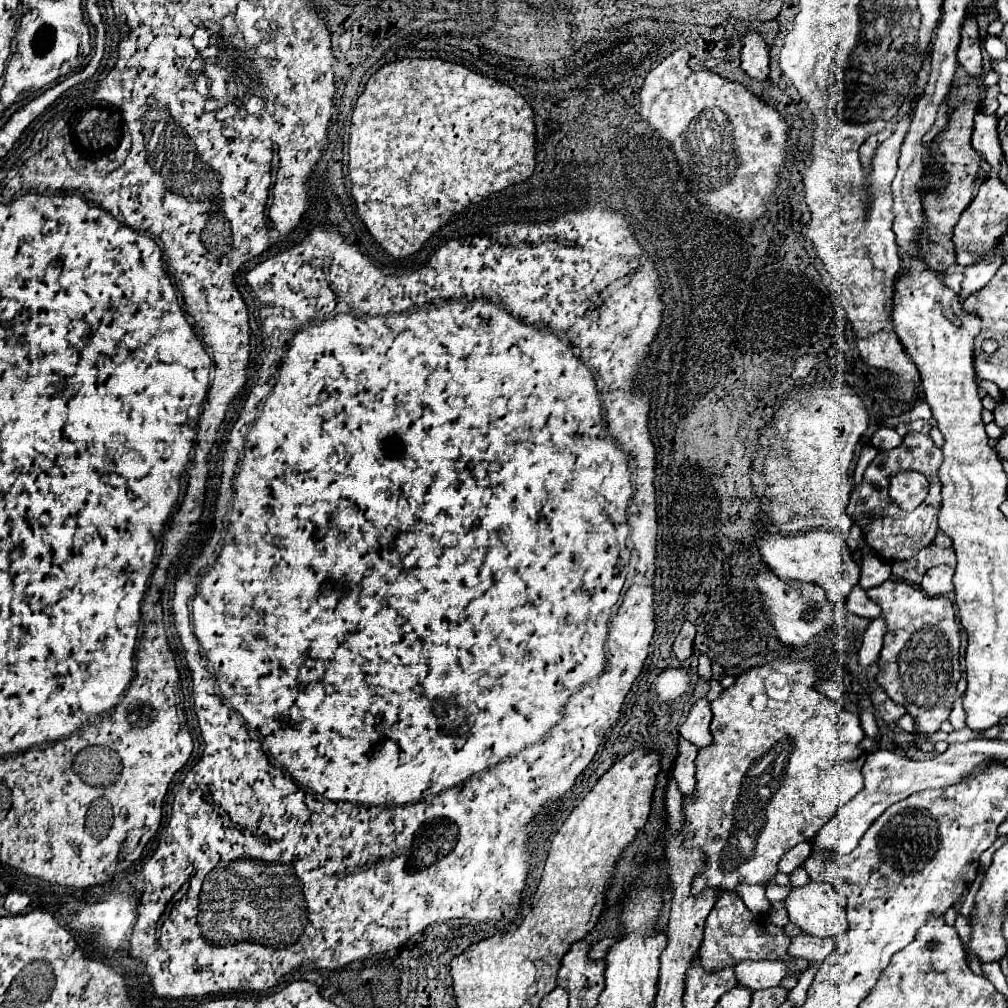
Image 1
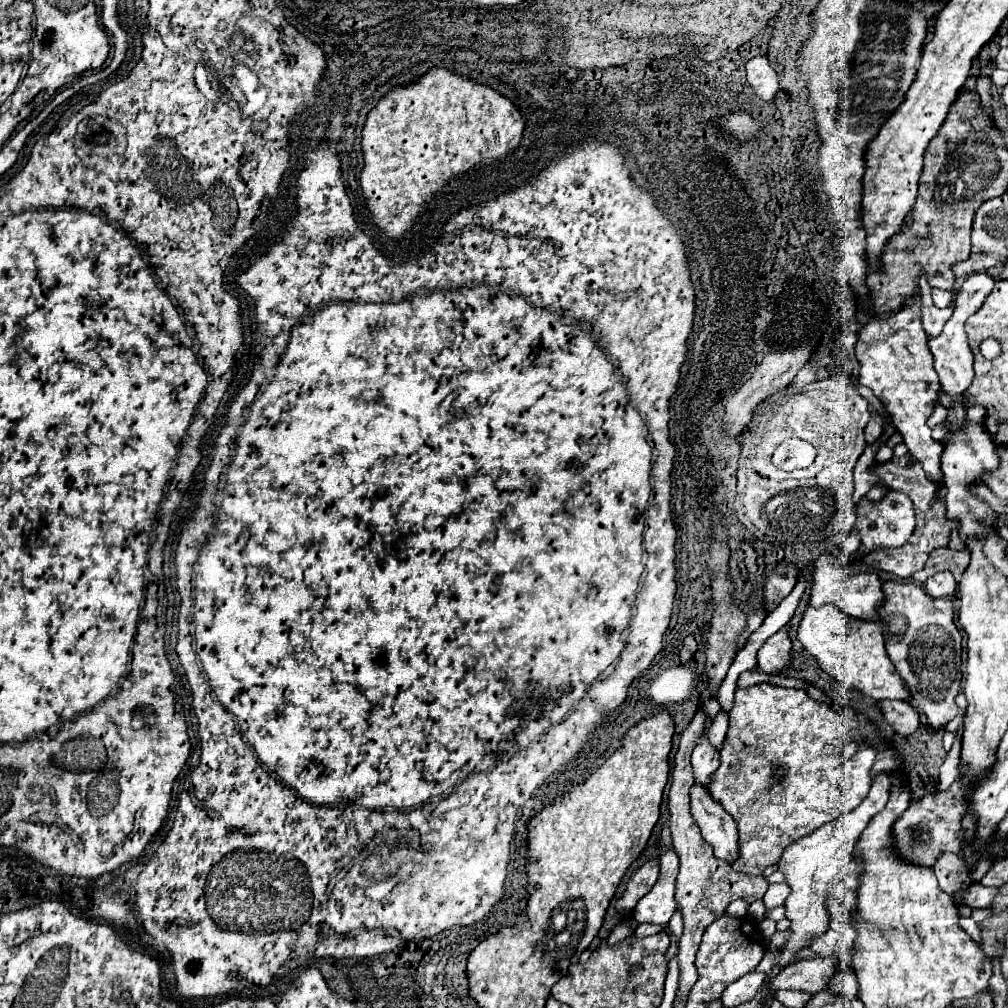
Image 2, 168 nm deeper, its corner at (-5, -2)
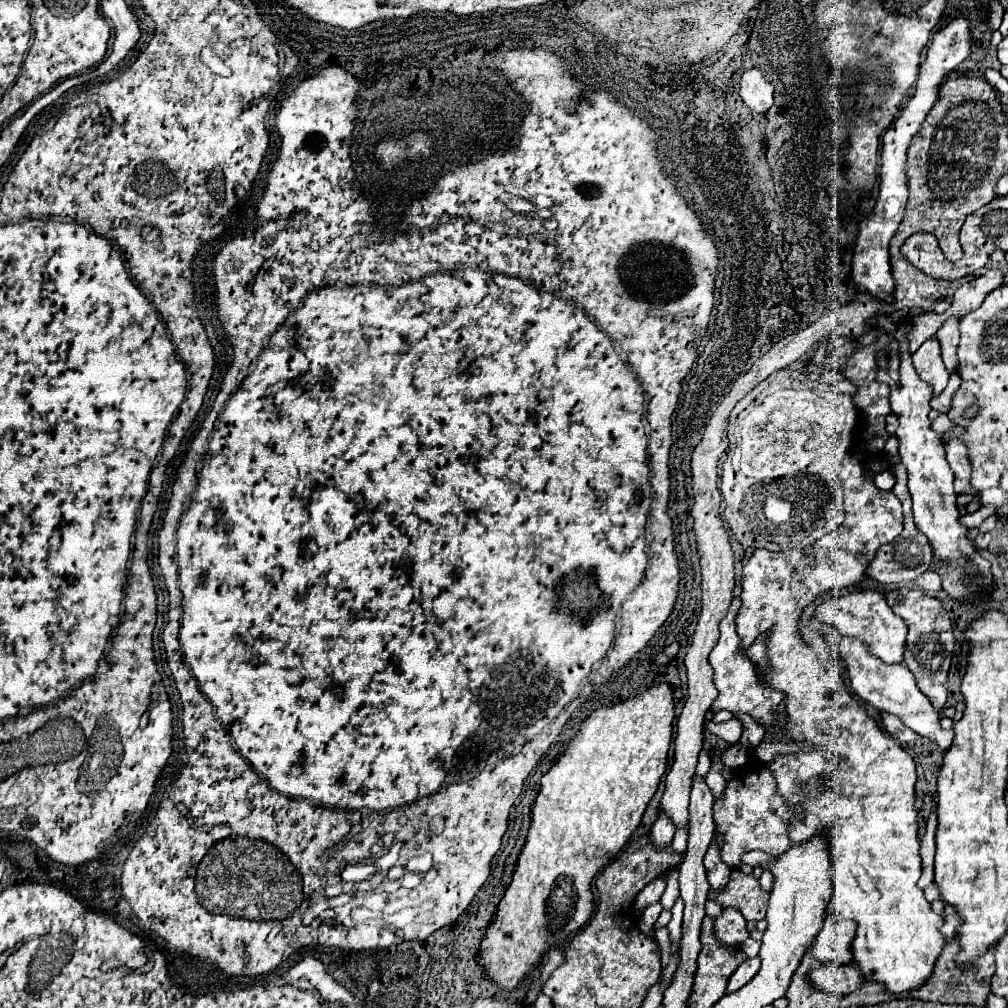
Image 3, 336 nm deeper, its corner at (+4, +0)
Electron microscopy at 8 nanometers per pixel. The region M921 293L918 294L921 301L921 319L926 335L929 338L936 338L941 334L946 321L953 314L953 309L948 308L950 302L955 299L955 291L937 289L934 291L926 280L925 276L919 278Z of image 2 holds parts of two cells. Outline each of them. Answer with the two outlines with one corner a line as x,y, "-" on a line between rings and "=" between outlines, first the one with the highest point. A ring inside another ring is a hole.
921,276
921,278
919,278
919,285
919,290
921,290
921,293
918,294
918,297
922,305
922,325
926,331
927,337
936,338
944,329
946,321
948,321
952,316
953,309
938,309
934,307
931,293
935,291
928,285
928,281
926,280
925,276
=
937,289
935,292
931,293
931,297
934,307
938,309
947,309
950,302
955,299
955,291

